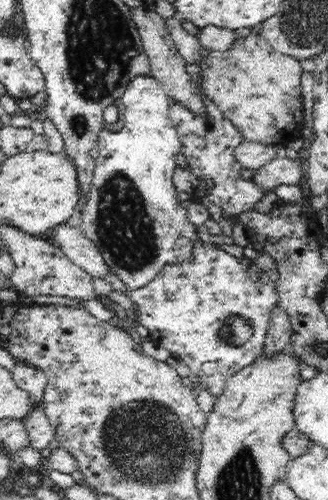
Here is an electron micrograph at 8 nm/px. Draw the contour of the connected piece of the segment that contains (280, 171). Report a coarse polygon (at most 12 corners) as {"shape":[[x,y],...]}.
{"shape":[[278,155],[247,180],[272,192],[299,185],[299,162]]}

